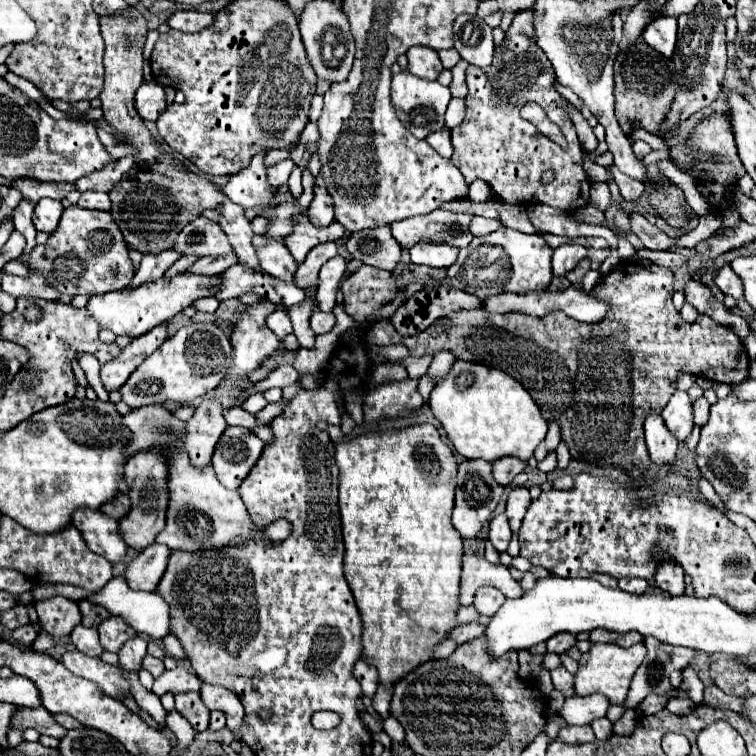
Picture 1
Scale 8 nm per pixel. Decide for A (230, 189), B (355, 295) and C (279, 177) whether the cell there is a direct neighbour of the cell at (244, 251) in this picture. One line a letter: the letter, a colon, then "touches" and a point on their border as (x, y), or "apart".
A: touches (236, 204)
B: apart
C: apart

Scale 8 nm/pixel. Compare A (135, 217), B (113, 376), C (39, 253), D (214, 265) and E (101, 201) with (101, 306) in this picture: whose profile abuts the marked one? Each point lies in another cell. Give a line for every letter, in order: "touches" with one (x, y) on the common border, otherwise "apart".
A: apart
B: touches (149, 330)
C: touches (108, 292)
D: touches (199, 275)
E: apart

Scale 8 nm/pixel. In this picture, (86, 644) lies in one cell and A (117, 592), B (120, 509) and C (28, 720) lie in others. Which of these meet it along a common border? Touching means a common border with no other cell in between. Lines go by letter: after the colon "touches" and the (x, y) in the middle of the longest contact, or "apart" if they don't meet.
A: apart
B: apart
C: apart

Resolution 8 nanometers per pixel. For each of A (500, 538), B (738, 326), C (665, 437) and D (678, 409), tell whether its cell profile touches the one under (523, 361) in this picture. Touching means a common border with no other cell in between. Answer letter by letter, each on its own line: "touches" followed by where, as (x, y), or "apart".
A: apart
B: touches (722, 324)
C: touches (644, 433)
D: touches (668, 400)

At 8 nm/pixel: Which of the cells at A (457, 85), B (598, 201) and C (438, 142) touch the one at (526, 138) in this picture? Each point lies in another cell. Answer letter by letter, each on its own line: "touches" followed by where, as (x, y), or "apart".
A: touches (465, 81)
B: touches (589, 193)
C: touches (451, 144)

